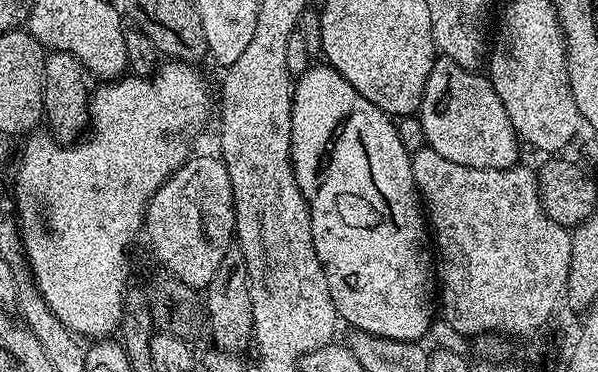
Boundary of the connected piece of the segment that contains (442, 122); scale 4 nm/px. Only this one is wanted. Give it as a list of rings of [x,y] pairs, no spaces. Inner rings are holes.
[[[436,57],[433,72],[429,72],[429,80],[425,84],[423,103],[419,105],[417,116],[421,120],[421,128],[425,128],[427,146],[433,152],[437,152],[437,156],[445,156],[445,160],[453,160],[453,164],[465,164],[469,168],[500,170],[514,166],[520,161],[521,139],[515,133],[513,124],[509,120],[509,112],[505,112],[505,104],[501,104],[501,96],[497,96],[490,77],[474,69],[462,67],[453,59]]]

